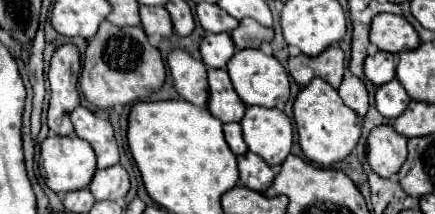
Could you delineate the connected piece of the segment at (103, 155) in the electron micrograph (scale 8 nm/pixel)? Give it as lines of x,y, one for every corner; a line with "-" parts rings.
78,107
72,113
72,123
76,135
92,145
98,159
98,169
106,169
118,163
118,145
110,121
96,117
86,107

